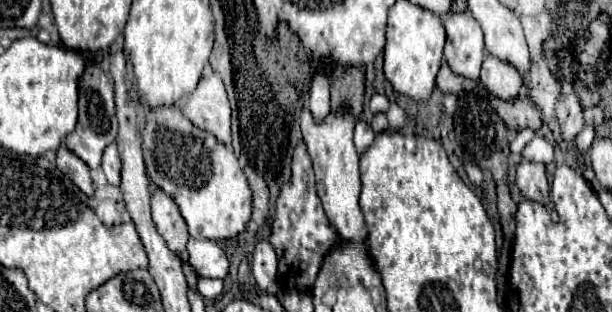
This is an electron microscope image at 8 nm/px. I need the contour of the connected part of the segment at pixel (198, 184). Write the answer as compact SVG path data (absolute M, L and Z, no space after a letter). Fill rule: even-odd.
M176 105L148 111L142 151L146 173L174 199L194 239L230 239L246 229L252 213L252 191L236 155L212 133L192 125Z

